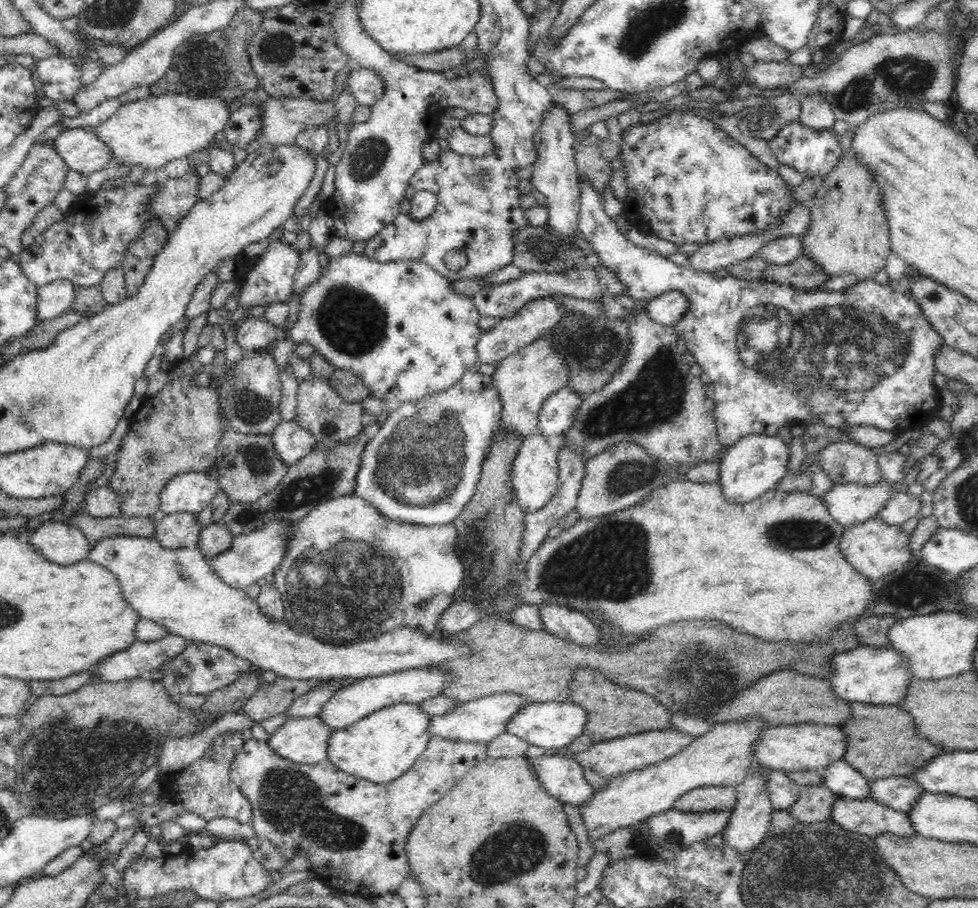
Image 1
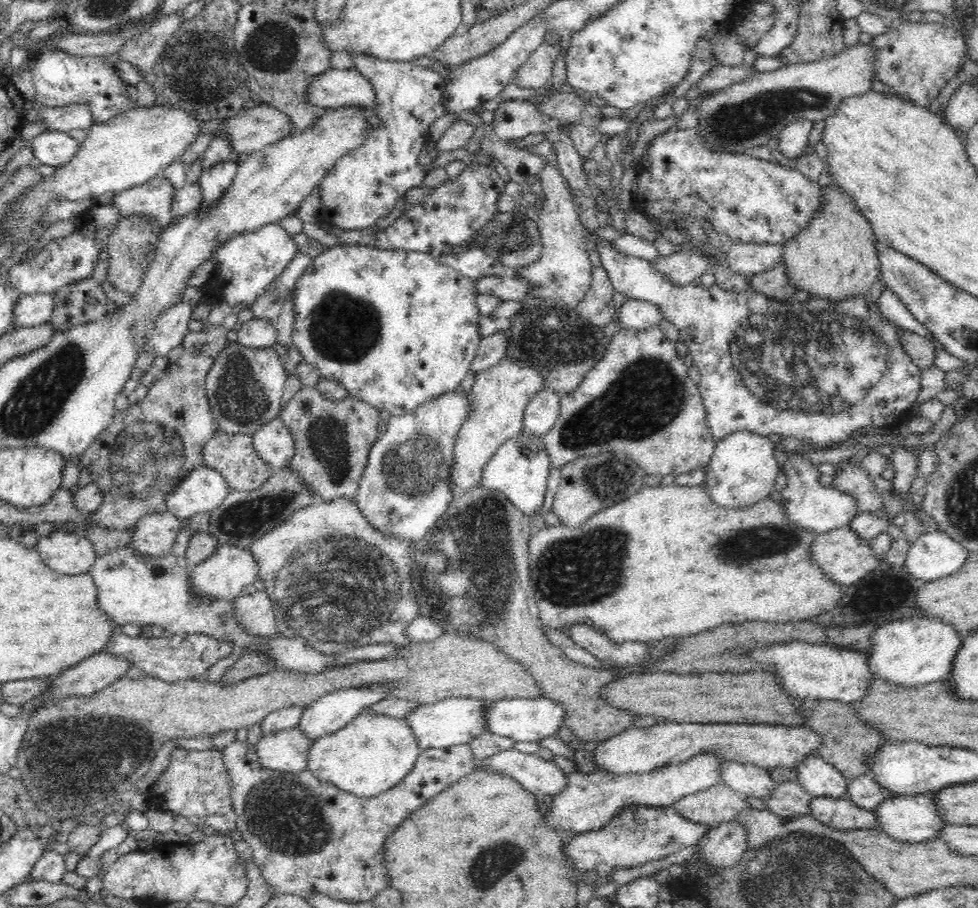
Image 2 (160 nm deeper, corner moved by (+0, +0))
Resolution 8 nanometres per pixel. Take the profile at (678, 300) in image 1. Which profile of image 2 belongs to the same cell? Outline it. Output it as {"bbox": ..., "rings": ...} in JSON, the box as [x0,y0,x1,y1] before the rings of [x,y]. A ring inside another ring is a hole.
{"bbox":[615,299,663,330],"rings":[[[628,299],[623,305],[615,310],[619,326],[621,328],[633,328],[634,330],[644,330],[657,326],[663,319],[661,310],[646,301]]]}

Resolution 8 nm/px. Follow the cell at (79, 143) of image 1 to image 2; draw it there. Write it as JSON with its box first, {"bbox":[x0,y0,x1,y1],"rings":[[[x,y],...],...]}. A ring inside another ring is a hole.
{"bbox":[30,131,79,167],"rings":[[[45,131],[31,140],[30,147],[37,163],[59,167],[75,157],[79,144],[67,133]]]}

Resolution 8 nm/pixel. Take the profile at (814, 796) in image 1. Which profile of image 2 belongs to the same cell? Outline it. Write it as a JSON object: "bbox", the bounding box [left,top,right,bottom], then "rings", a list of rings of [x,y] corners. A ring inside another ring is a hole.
{"bbox":[763,781,814,817],"rings":[[[784,781],[783,783],[778,782],[770,793],[770,796],[763,801],[766,803],[766,806],[768,806],[768,811],[777,816],[796,817],[810,814],[809,804],[812,797],[814,796],[806,792],[797,781]]]}

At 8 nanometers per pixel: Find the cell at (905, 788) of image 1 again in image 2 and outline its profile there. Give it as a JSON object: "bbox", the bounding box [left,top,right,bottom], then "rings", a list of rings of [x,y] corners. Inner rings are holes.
{"bbox":[845,773,894,811],"rings":[[[871,773],[853,778],[847,784],[845,797],[863,810],[874,811],[885,798],[894,796],[887,788],[878,784]]]}

